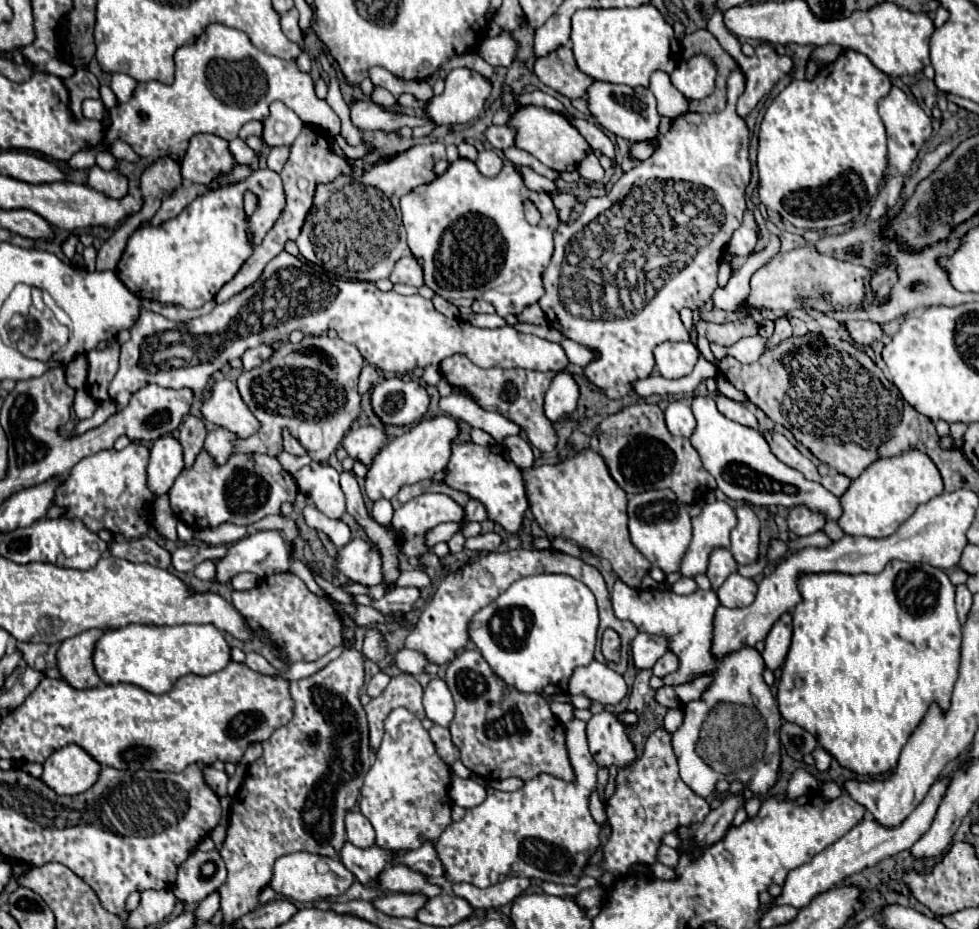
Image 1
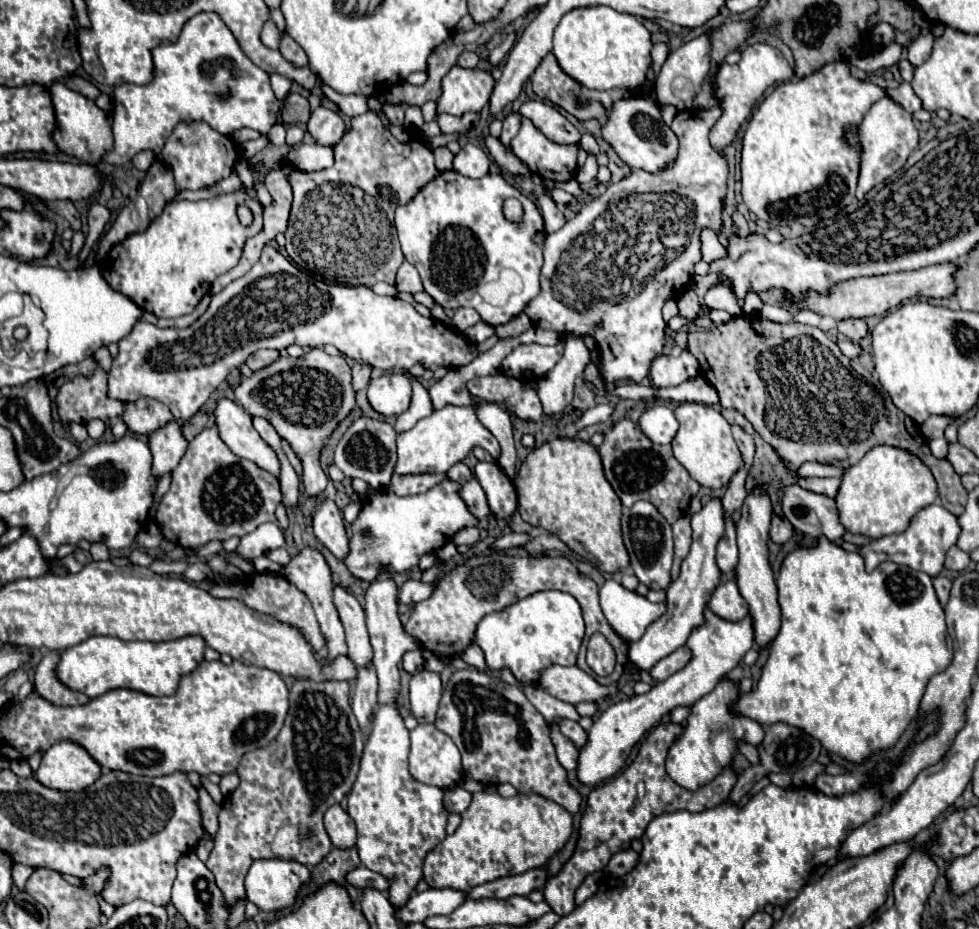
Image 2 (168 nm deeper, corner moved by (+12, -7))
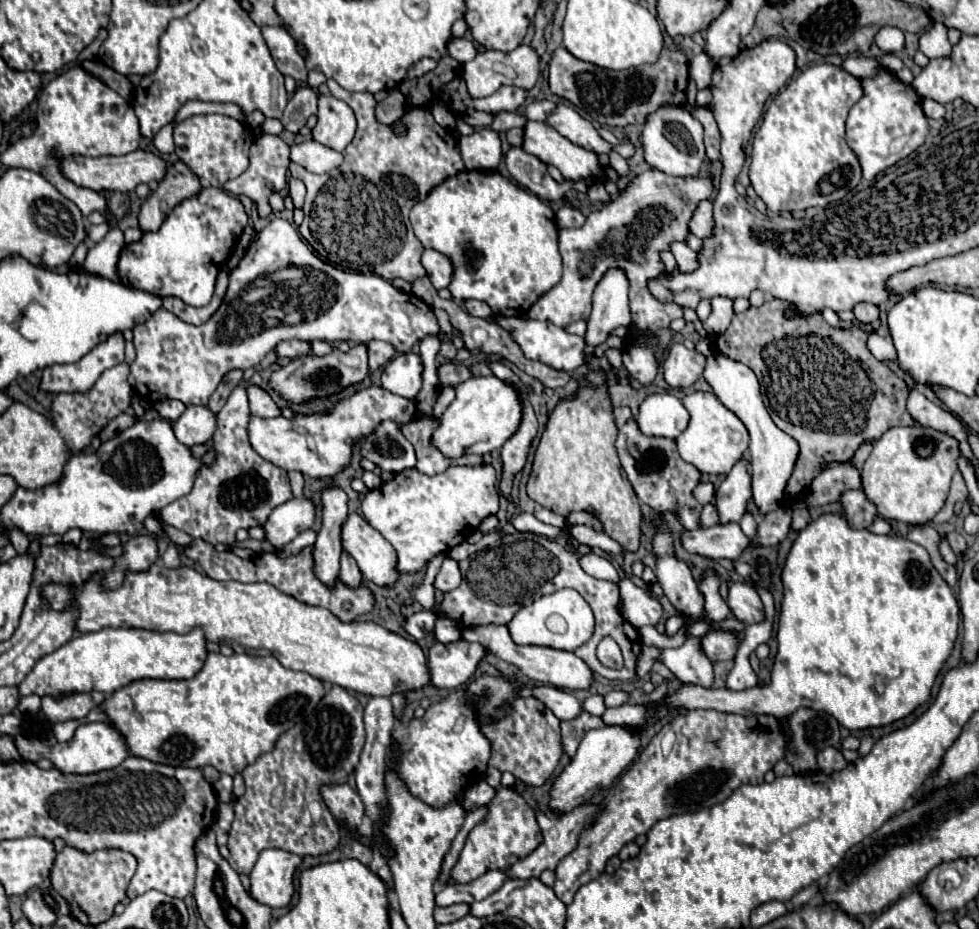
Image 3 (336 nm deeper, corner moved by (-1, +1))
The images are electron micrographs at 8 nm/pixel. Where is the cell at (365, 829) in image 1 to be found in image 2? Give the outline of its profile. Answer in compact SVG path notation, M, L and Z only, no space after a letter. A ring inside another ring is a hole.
M340 804L324 812L324 826L336 848L352 848L356 844L356 824Z

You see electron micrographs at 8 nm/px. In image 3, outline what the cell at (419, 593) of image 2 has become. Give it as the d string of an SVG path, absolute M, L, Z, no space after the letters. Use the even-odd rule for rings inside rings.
M447 558L447 560L443 562L443 566L441 566L441 570L439 570L439 574L437 574L433 586L435 586L437 590L441 590L441 592L449 592L449 590L457 588L459 584L461 584L459 566L457 566L455 560Z

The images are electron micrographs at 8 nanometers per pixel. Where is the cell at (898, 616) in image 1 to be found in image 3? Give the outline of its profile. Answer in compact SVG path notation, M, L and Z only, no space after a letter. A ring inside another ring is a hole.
M825 514L821 518L817 518L815 522L809 522L797 536L797 540L791 546L791 552L787 556L787 562L783 566L783 574L781 574L781 582L783 582L783 602L781 602L781 618L779 618L779 630L777 630L777 642L779 642L779 652L775 656L775 664L771 670L771 682L765 686L755 686L749 690L713 690L713 688L701 688L701 686L689 686L683 684L683 688L673 694L667 696L659 702L653 704L639 704L639 706L619 706L619 708L607 708L605 714L601 716L605 724L621 724L621 726L629 726L629 728L649 728L653 722L657 722L659 718L669 714L671 706L679 706L679 708L713 708L713 710L721 710L721 712L729 712L729 714L739 714L739 716L753 716L753 714L771 714L779 720L789 718L795 710L799 708L811 708L811 710L821 710L829 716L833 716L843 728L847 730L865 730L865 728L881 728L887 724L893 724L905 716L909 716L913 710L917 710L921 704L925 704L931 696L931 688L935 684L935 678L939 674L939 670L943 668L943 664L947 662L947 658L953 652L955 640L957 640L957 630L959 630L959 604L957 598L953 596L951 588L947 586L947 582L939 576L939 572L935 570L927 550L915 542L909 542L905 538L889 538L889 536L875 536L869 530L851 530L845 522L845 518L841 518L841 514Z

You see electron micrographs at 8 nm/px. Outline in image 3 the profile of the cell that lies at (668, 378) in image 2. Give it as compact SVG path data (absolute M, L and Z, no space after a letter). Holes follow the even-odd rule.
M673 344L665 362L663 374L669 386L687 388L697 382L705 370L707 358L697 350L687 350L683 344Z

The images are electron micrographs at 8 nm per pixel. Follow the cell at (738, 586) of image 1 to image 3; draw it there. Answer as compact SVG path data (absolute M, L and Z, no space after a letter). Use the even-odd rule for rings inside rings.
M733 582L729 586L727 604L733 616L745 624L755 624L763 620L763 602L757 590L745 582Z

